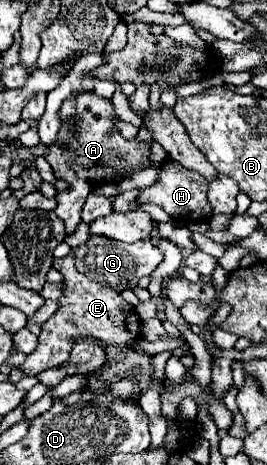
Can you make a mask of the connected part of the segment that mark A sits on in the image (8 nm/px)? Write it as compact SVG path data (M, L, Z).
M94 91L86 93L86 95L88 95L86 97L88 105L78 105L76 115L68 117L58 131L56 139L62 141L62 147L52 143L52 145L48 145L48 151L44 155L46 161L52 165L56 179L68 183L68 189L56 195L58 207L54 209L60 215L60 219L64 221L68 235L80 223L80 213L82 213L82 205L88 197L88 187L102 183L102 181L126 179L142 169L156 167L154 161L150 159L152 143L144 143L138 137L134 137L134 139L122 137L120 129L114 123L114 119L118 115L116 115L112 101L98 97Z

